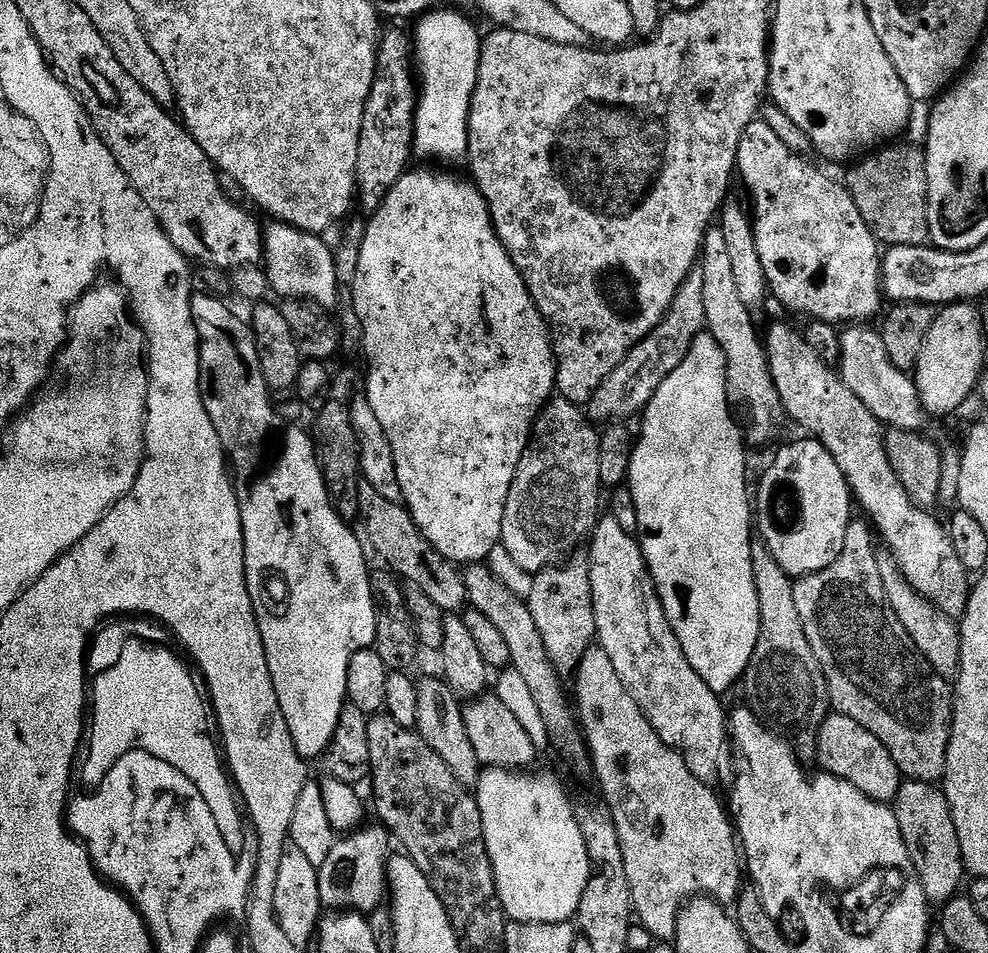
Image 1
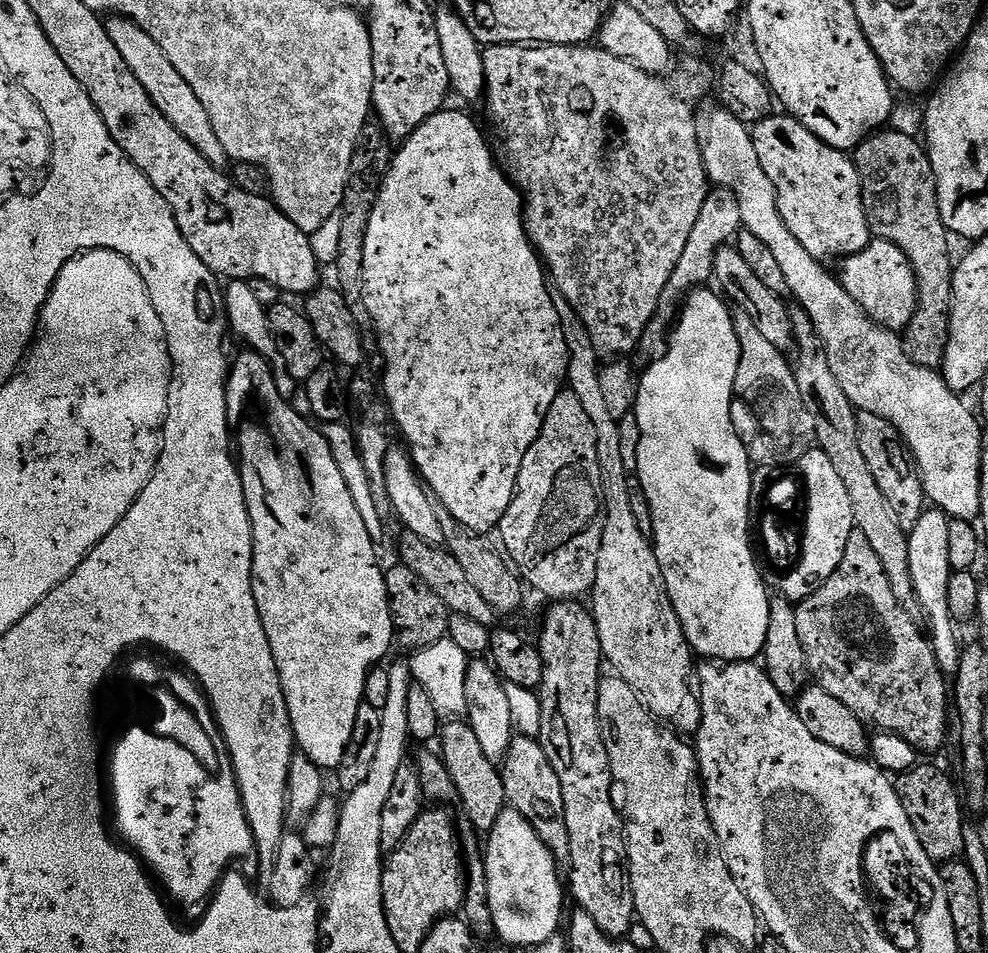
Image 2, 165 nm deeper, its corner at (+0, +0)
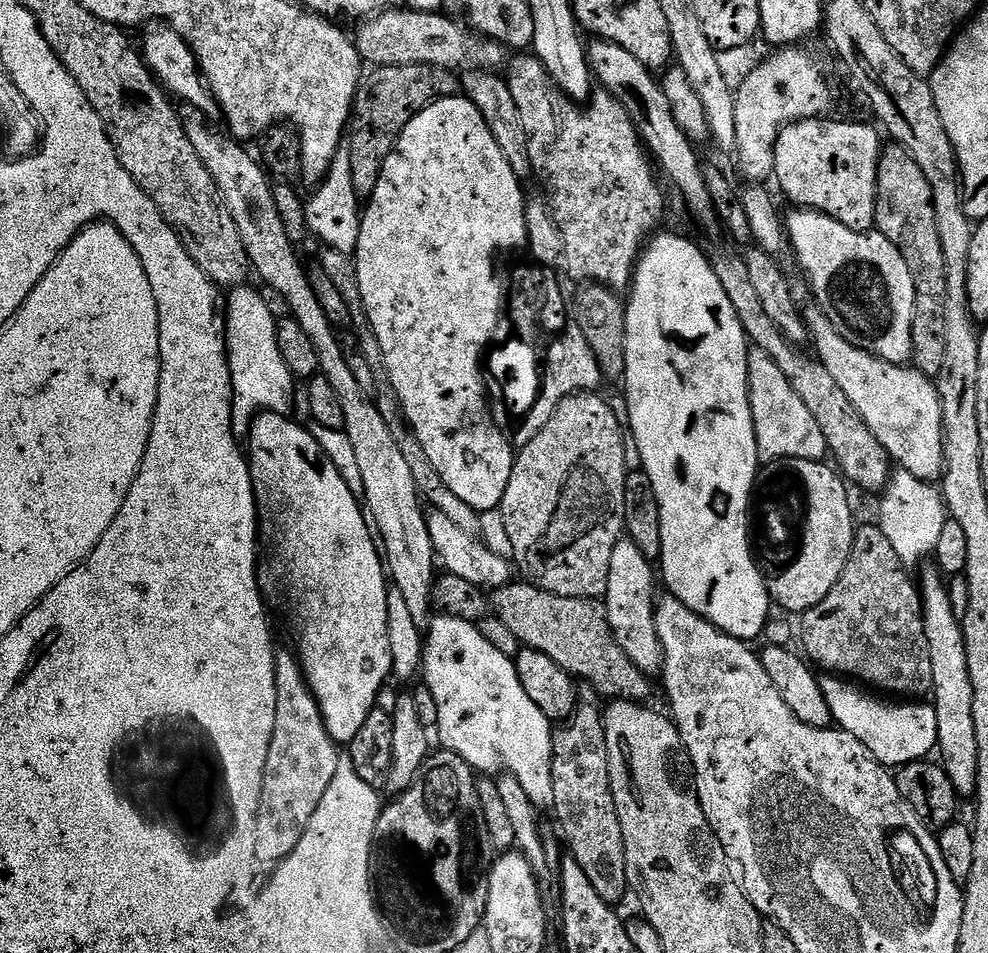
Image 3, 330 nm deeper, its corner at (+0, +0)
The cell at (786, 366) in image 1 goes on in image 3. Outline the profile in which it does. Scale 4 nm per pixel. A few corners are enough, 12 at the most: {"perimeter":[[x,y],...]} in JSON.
{"perimeter":[[587,45],[599,87],[627,110],[689,210],[718,217],[697,145],[661,81],[630,50]]}

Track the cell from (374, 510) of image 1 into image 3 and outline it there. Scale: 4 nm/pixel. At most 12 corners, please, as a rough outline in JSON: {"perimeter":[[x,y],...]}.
{"perimeter":[[513,582],[490,612],[523,647],[608,702],[644,702],[649,673],[603,603]]}

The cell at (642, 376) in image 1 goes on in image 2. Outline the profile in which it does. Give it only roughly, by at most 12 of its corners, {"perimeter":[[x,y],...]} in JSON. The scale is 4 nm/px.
{"perimeter":[[713,187],[663,299],[712,280],[714,254],[741,228],[730,190]]}

